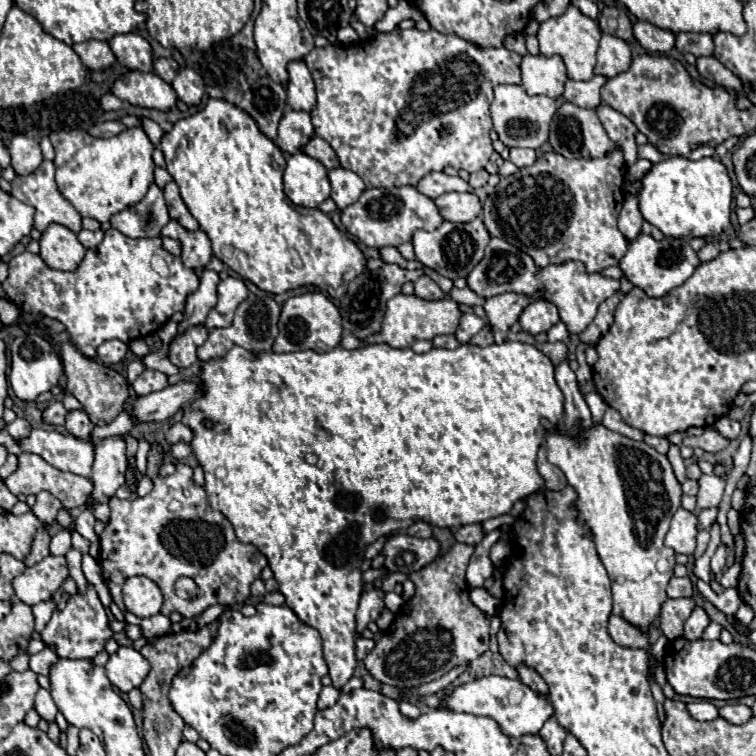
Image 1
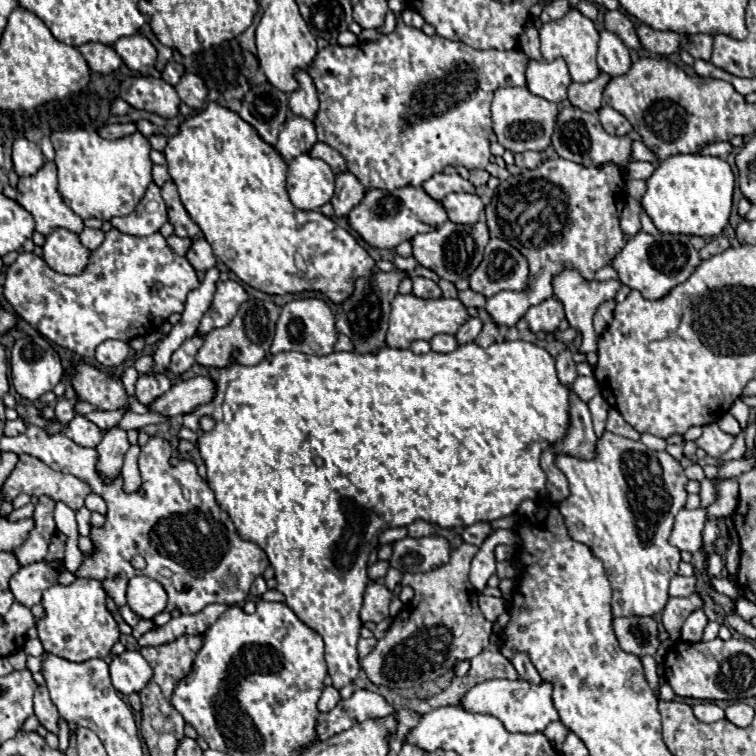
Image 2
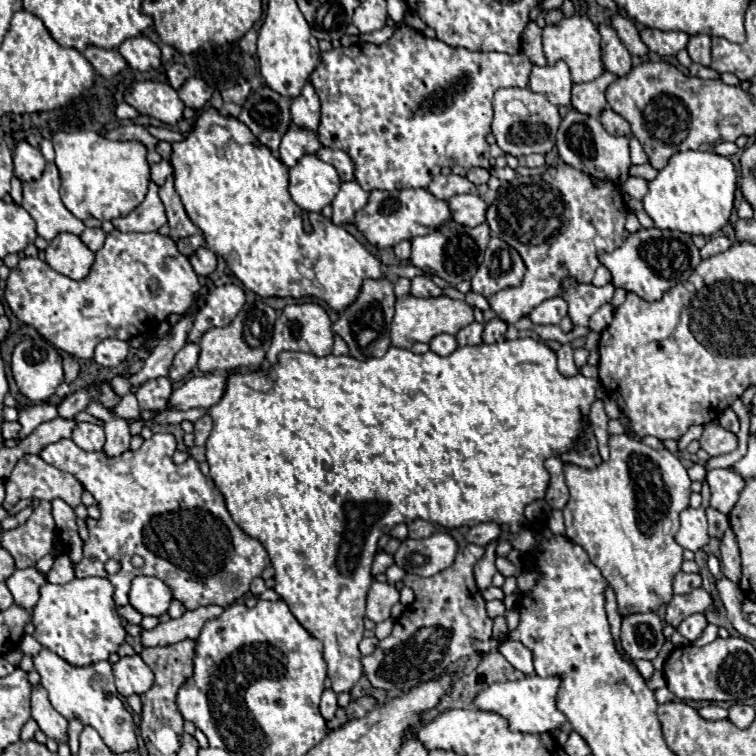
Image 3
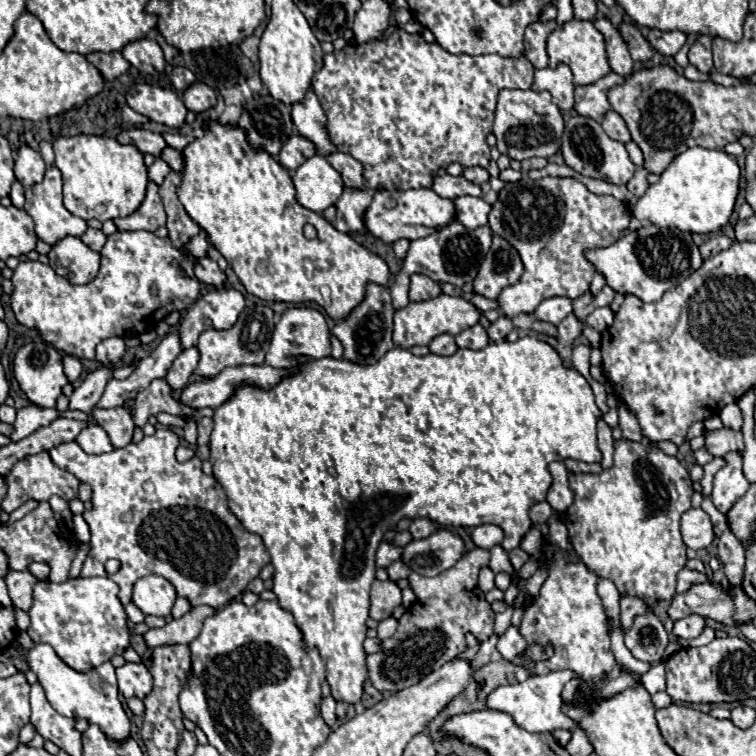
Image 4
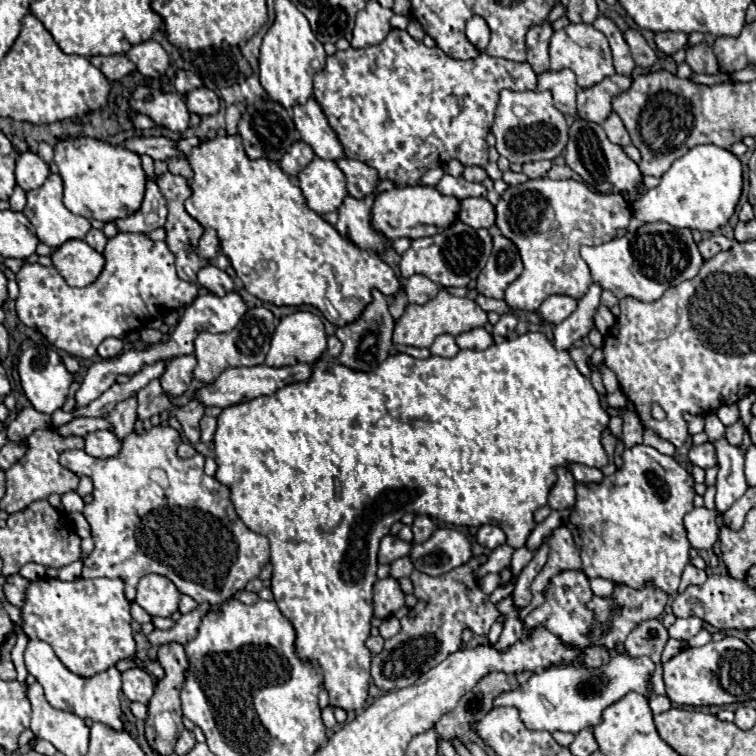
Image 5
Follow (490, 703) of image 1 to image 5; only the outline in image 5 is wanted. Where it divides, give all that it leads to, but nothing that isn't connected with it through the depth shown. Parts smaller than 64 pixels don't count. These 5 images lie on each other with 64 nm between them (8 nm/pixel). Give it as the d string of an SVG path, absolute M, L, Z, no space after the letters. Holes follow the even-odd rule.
M626 654L610 656L610 660L600 668L588 668L584 664L568 664L560 668L550 666L538 674L532 674L524 686L512 692L502 692L494 700L494 706L516 706L524 724L532 730L562 730L576 734L584 728L600 724L604 708L624 698L628 692L638 692L650 698L650 678L654 674L654 668L654 662L646 656L632 658Z

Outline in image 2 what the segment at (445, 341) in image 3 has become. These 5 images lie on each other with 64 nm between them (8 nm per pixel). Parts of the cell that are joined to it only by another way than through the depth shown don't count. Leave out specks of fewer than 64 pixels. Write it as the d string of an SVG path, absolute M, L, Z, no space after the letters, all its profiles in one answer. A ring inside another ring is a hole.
M438 334L438 336L434 336L434 338L430 340L430 346L432 346L434 352L448 354L448 352L452 352L452 350L458 348L458 342L456 342L456 338L450 336L450 334Z

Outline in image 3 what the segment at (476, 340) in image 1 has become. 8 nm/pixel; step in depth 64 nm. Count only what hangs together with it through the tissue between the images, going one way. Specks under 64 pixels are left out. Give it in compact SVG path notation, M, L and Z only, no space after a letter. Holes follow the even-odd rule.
M500 318L490 320L490 322L486 324L486 328L484 328L484 342L486 342L486 344L492 344L492 342L504 338L506 330L508 330L508 324L506 324L504 320L500 320Z

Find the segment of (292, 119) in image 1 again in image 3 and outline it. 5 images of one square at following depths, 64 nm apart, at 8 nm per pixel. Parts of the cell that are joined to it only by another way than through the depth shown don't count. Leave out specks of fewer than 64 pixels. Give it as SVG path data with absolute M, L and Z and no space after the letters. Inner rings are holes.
M290 126L290 130L284 134L282 144L280 144L280 160L288 168L292 168L292 164L298 164L300 156L316 154L320 148L322 144L312 132L298 126Z

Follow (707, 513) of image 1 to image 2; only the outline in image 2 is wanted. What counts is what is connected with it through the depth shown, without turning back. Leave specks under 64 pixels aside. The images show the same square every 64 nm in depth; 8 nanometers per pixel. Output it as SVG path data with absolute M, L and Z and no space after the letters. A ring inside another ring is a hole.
M728 478L716 482L716 500L708 506L708 518L724 516L728 518L738 504L738 480Z

